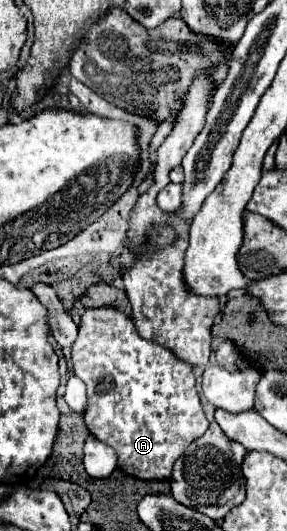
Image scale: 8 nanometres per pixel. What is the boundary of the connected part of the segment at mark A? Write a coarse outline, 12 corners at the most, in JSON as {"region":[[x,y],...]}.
{"region":[[114,307],[70,347],[84,423],[138,479],[208,429],[196,375]]}

